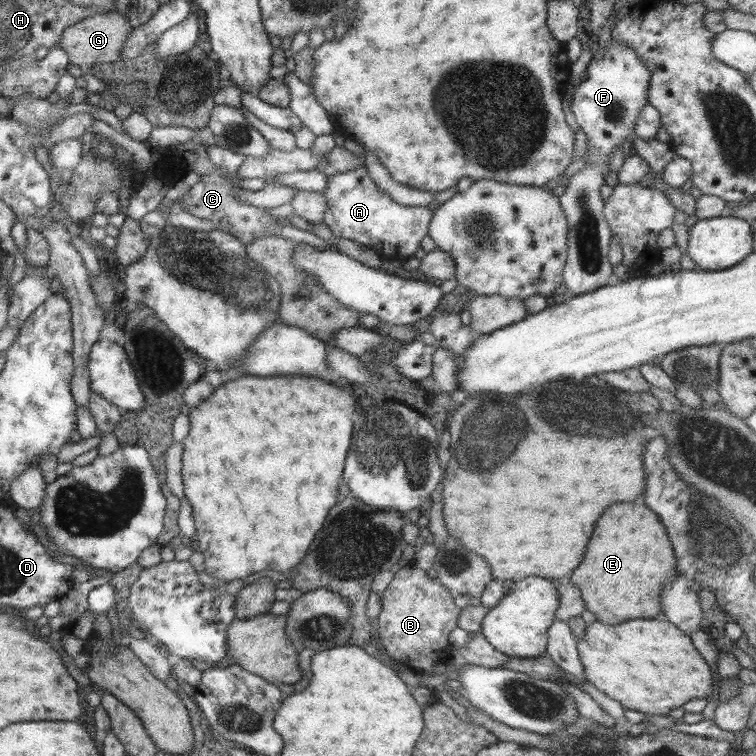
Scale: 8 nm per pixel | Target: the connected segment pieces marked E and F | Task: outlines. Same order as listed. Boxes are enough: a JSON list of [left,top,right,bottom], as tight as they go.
[[571,502,675,624],[559,39,649,295]]

